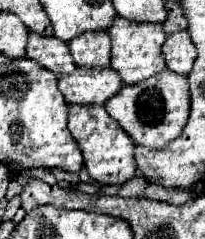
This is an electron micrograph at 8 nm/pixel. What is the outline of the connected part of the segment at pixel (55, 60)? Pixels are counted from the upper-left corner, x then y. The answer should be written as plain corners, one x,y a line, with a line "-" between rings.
30,32
28,44
26,44
28,58
36,60
40,66
52,70
56,76
74,72
76,64
70,58
68,44
54,38
54,36
42,36
36,32

